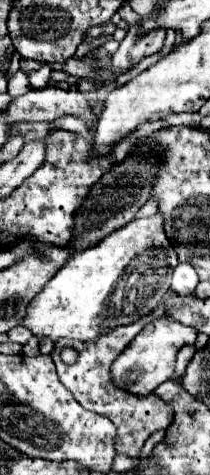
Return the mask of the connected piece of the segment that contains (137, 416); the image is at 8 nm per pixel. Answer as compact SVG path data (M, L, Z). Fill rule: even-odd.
M157 306L157 310L153 310L147 318L141 318L139 322L131 324L131 326L121 326L115 328L111 334L99 336L97 340L91 342L79 342L79 340L59 340L55 342L55 350L53 350L53 361L59 380L71 391L75 396L75 400L91 412L101 412L105 414L115 426L117 426L117 442L115 448L117 452L123 452L131 458L139 458L139 452L143 448L143 442L157 430L165 430L169 428L169 424L173 422L173 410L167 402L163 402L161 398L157 398L155 394L149 394L147 398L135 398L133 394L123 394L123 390L115 390L115 386L111 386L111 376L109 376L109 368L111 362L117 358L119 352L123 352L129 342L135 338L135 334L139 334L139 330L151 322L153 318L159 318L165 314L165 306ZM63 348L75 348L77 350L77 362L67 365L61 358L59 352Z

